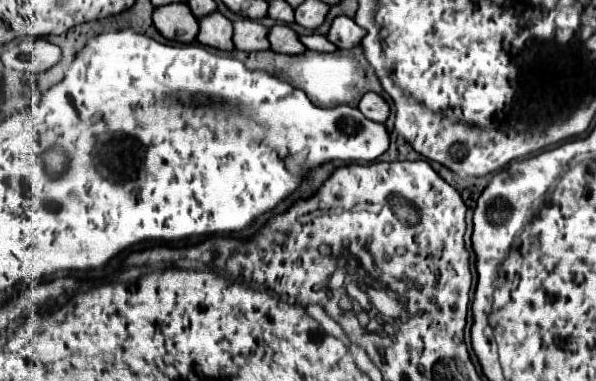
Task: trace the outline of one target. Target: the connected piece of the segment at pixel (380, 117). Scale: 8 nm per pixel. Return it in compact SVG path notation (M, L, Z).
M365 93L365 95L361 97L361 101L359 101L359 111L361 111L367 119L371 119L371 121L385 123L391 109L389 109L387 101L385 101L381 95L377 95L377 93Z

